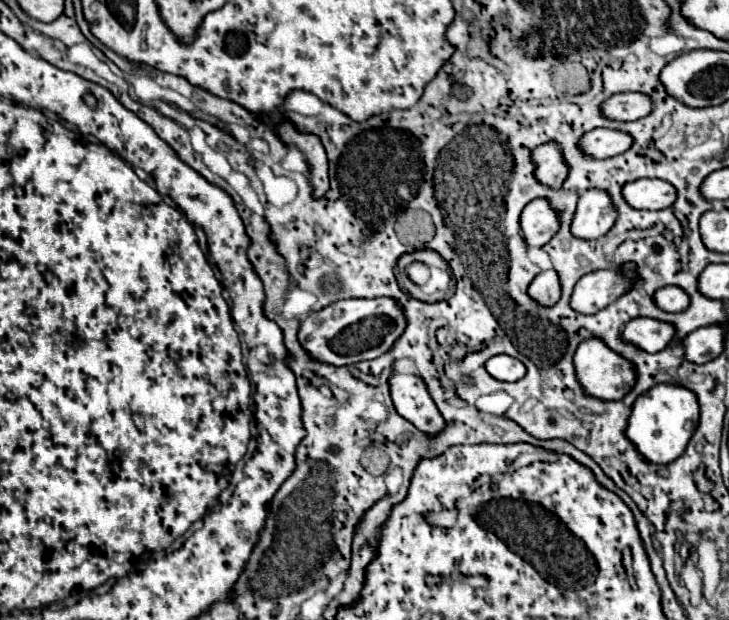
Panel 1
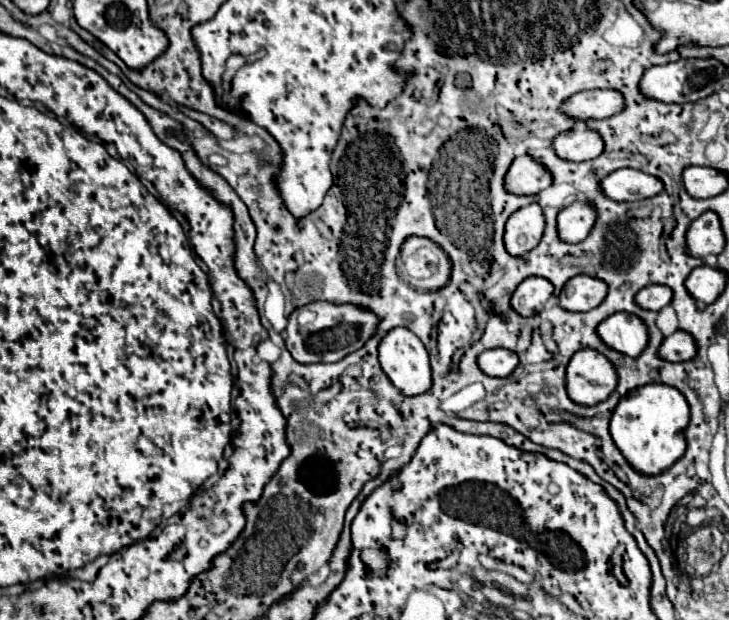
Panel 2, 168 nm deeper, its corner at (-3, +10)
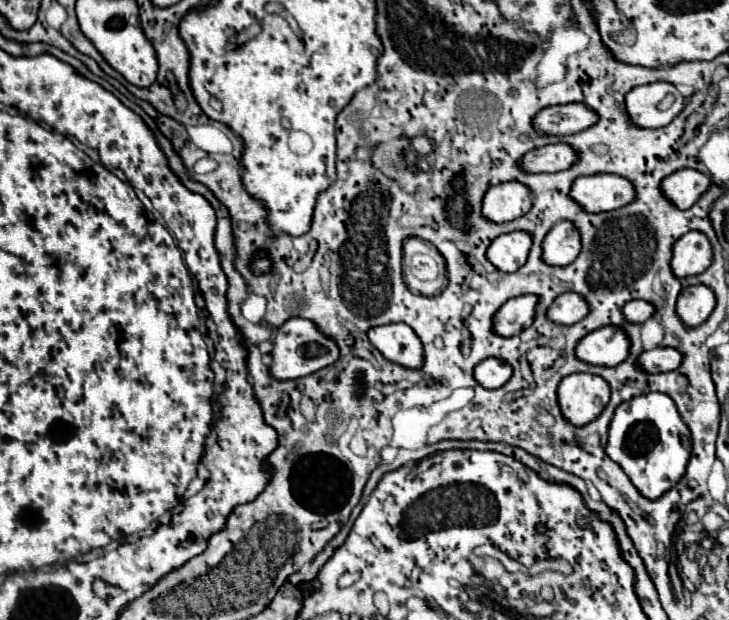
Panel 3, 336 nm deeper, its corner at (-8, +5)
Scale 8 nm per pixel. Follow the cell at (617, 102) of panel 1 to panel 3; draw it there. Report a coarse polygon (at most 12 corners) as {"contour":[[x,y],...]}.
{"contour":[[582,103],[534,115],[540,135],[574,135],[598,121]]}

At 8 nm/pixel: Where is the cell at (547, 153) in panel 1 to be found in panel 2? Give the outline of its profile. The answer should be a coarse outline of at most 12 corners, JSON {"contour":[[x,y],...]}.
{"contour":[[513,160],[505,188],[513,194],[539,194],[553,182],[539,160]]}

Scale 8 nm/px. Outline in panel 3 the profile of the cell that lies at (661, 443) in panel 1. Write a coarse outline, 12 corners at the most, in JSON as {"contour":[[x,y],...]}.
{"contour":[[664,393],[624,401],[606,449],[650,501],[682,477],[690,429]]}

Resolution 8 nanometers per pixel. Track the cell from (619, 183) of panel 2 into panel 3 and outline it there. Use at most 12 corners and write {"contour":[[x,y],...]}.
{"contour":[[576,177],[570,197],[588,213],[634,201],[626,177]]}

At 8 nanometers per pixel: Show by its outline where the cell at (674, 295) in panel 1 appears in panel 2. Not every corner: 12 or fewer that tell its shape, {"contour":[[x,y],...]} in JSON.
{"contour":[[651,284],[639,290],[641,308],[659,312],[671,304],[671,288]]}

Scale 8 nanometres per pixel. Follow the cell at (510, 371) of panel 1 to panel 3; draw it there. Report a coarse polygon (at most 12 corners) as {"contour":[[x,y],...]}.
{"contour":[[490,357],[476,365],[474,379],[498,389],[512,377],[512,367]]}

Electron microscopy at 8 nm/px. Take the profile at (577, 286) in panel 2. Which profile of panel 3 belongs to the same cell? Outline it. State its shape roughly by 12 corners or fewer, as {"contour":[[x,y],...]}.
{"contour":[[564,293],[548,307],[556,325],[574,325],[588,315],[578,293]]}

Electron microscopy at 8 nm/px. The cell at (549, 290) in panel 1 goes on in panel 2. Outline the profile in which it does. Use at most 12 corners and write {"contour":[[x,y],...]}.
{"contour":[[529,276],[517,286],[511,306],[523,316],[543,310],[555,288]]}

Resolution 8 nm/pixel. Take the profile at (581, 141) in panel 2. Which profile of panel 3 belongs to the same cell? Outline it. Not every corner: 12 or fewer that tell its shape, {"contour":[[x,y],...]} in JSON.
{"contour":[[556,143],[520,159],[526,173],[554,173],[576,163],[570,145]]}

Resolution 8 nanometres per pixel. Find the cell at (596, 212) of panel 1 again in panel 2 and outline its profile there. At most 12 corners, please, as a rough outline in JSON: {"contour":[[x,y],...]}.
{"contour":[[575,200],[557,216],[559,238],[581,242],[595,226],[595,206]]}

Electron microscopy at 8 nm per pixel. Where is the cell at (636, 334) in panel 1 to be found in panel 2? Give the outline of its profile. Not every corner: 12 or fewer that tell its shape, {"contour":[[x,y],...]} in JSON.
{"contour":[[617,312],[597,326],[609,348],[633,358],[645,350],[647,324]]}

